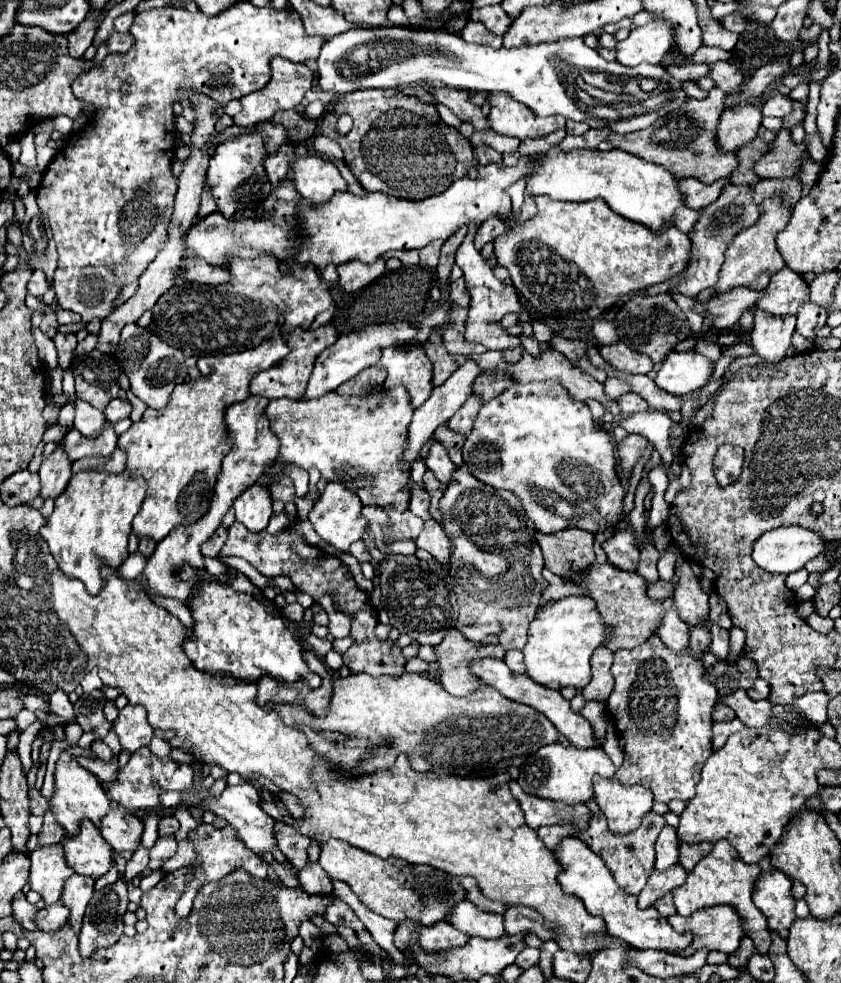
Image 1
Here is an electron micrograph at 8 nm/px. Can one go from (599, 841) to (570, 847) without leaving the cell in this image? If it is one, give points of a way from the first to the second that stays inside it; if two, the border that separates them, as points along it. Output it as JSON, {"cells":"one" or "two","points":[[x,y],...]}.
{"cells":"two","points":[[555,854],[558,853],[560,843],[565,838],[579,838],[579,840],[583,840],[585,844],[588,844],[595,854],[601,856],[615,878]]}

